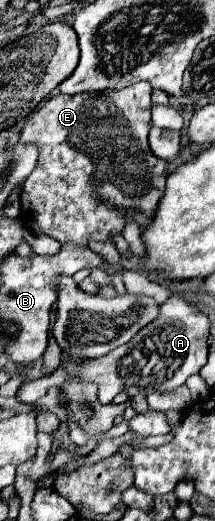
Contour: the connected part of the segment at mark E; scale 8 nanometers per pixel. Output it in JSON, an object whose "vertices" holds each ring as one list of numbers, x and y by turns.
{"vertices":[[134,83,126,89,120,91,96,91,96,93,78,93,78,95,56,95,52,99,48,99,38,111,34,111,28,121,26,127,22,129,22,143,34,143,38,147,38,163,34,167,34,171,26,177,22,193,20,193,20,203,22,203,22,223,24,227,28,227,32,233,42,233,48,235,60,243,72,241,72,243,82,243,86,245,90,239,92,241,108,241,112,239,116,233,122,231,124,223,134,219,138,225,146,225,148,219,154,215,158,201,162,197,164,185,166,185,166,161,154,157,150,145,148,145,148,131,152,127,150,121,150,113,152,113,152,101,150,101,150,93,152,87,150,83]]}

